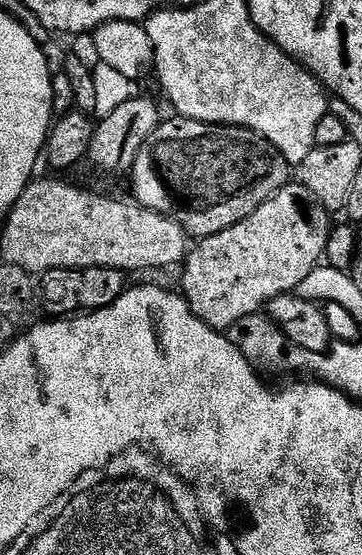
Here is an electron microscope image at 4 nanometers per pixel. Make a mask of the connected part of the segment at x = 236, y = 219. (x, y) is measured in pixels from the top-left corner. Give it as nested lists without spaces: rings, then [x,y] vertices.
[[[173,118],[167,123],[166,120],[159,122],[148,141],[144,141],[140,153],[136,153],[136,161],[128,173],[128,179],[134,186],[133,198],[140,206],[178,223],[186,230],[187,236],[194,238],[195,235],[195,240],[201,241],[244,221],[256,213],[264,201],[291,182],[292,164],[268,140],[247,127],[225,127],[223,123]]]

